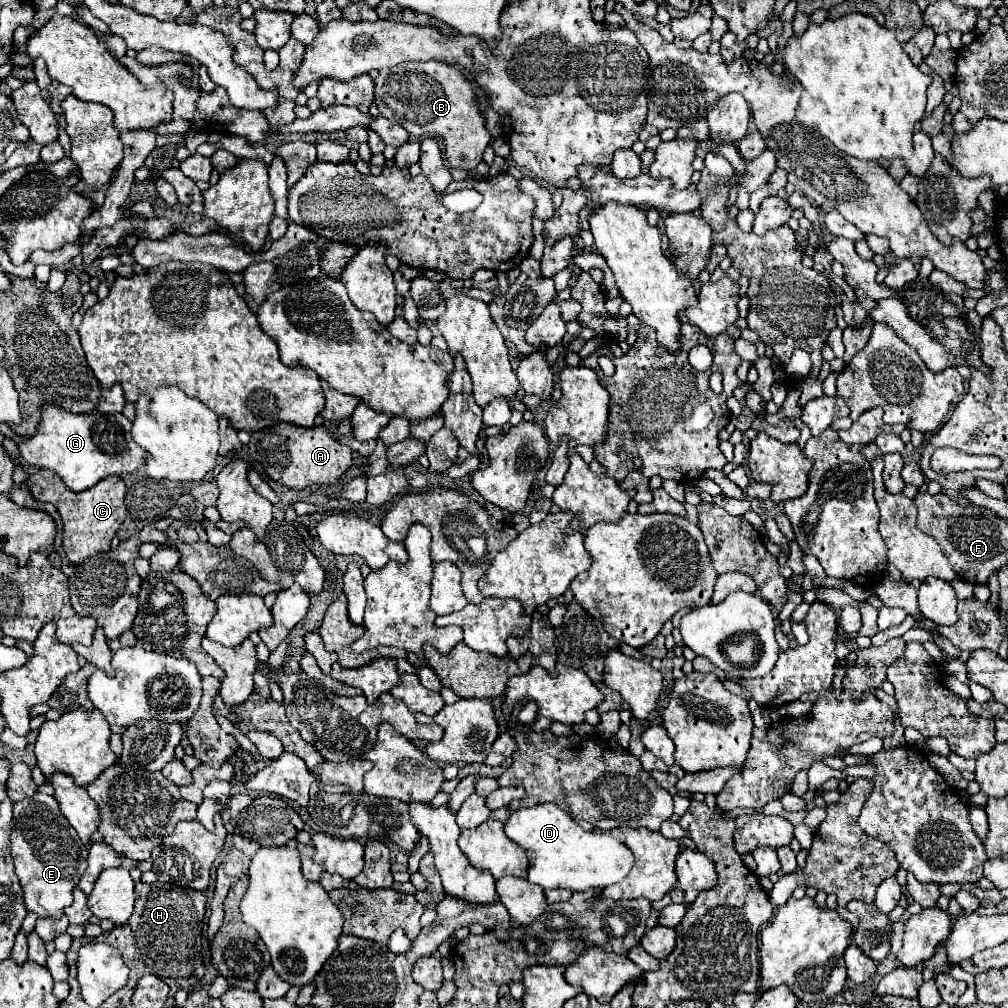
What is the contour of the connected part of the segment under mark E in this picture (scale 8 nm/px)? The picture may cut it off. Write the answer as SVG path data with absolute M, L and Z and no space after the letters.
M35 793L31 799L13 805L11 857L23 887L27 911L37 913L39 917L59 919L63 909L71 905L71 891L87 869L87 851L89 847L79 839L77 831L65 823L65 817L57 811L57 801L51 795Z

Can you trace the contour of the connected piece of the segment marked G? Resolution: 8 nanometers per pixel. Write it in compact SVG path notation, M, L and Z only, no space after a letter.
M43 405L41 407L41 423L37 427L37 431L31 437L25 437L19 441L19 453L21 457L29 463L35 465L39 469L51 469L55 471L69 489L73 491L85 491L89 487L93 487L99 479L107 477L107 475L125 475L125 473L133 473L145 459L145 449L139 447L133 437L131 437L131 421L123 415L123 413L113 413L113 415L105 415L99 411L91 411L91 413L71 413L65 411L61 407L53 407L53 405Z

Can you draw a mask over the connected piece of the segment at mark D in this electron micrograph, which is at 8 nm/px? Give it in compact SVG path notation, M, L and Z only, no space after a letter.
M541 803L511 813L509 821L505 823L505 835L527 849L527 881L537 883L543 889L603 889L619 883L633 867L633 855L621 841L609 833L585 831L553 803Z

